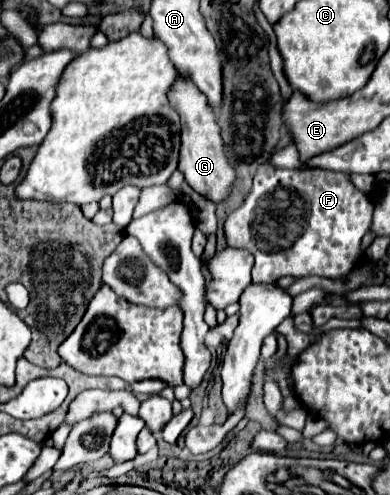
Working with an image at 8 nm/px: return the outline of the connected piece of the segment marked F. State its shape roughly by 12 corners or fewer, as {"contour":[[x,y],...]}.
{"contour":[[264,161],[224,223],[252,283],[346,279],[372,227],[348,173]]}

